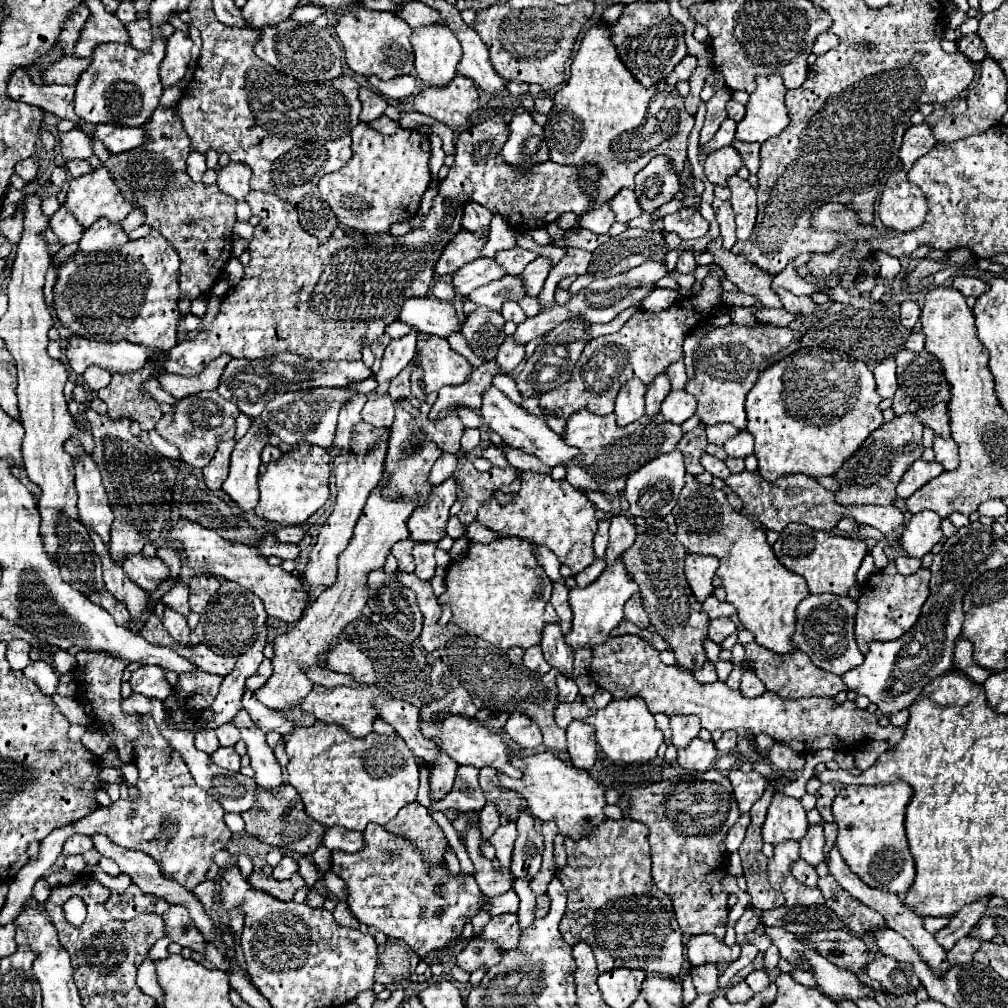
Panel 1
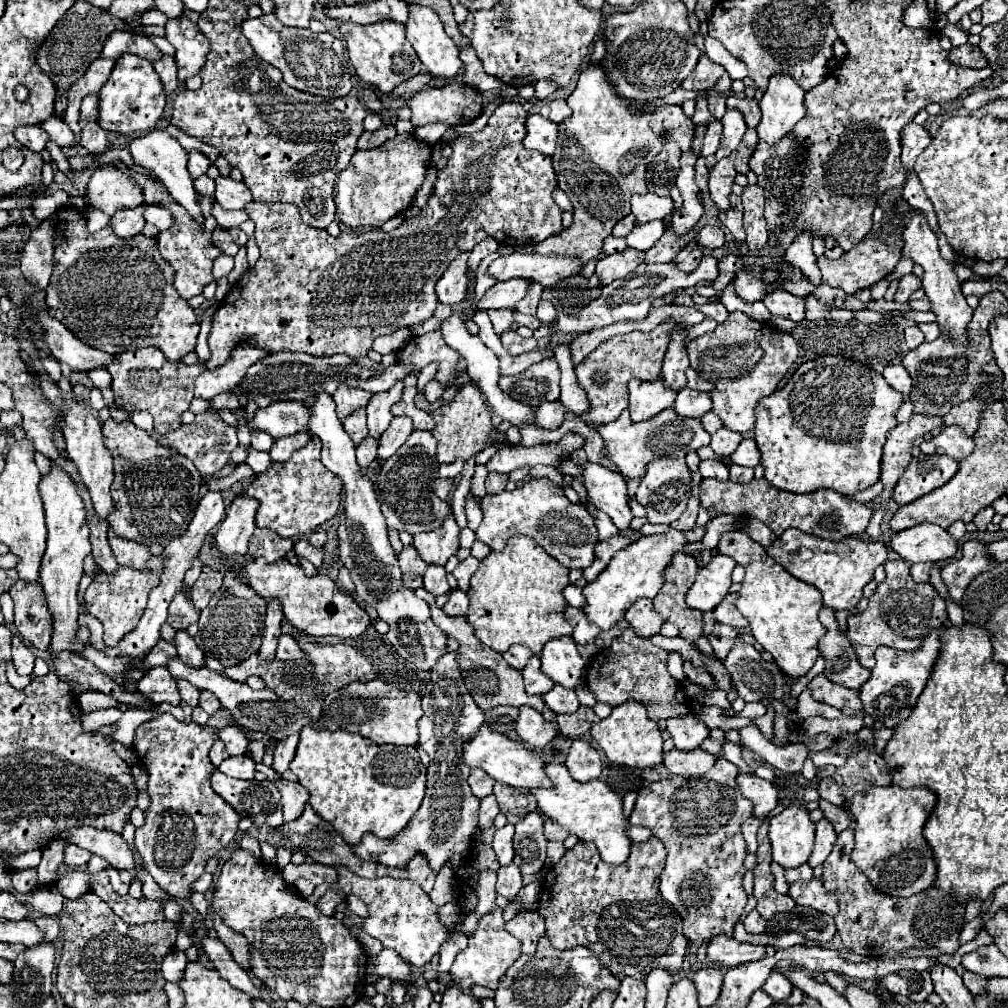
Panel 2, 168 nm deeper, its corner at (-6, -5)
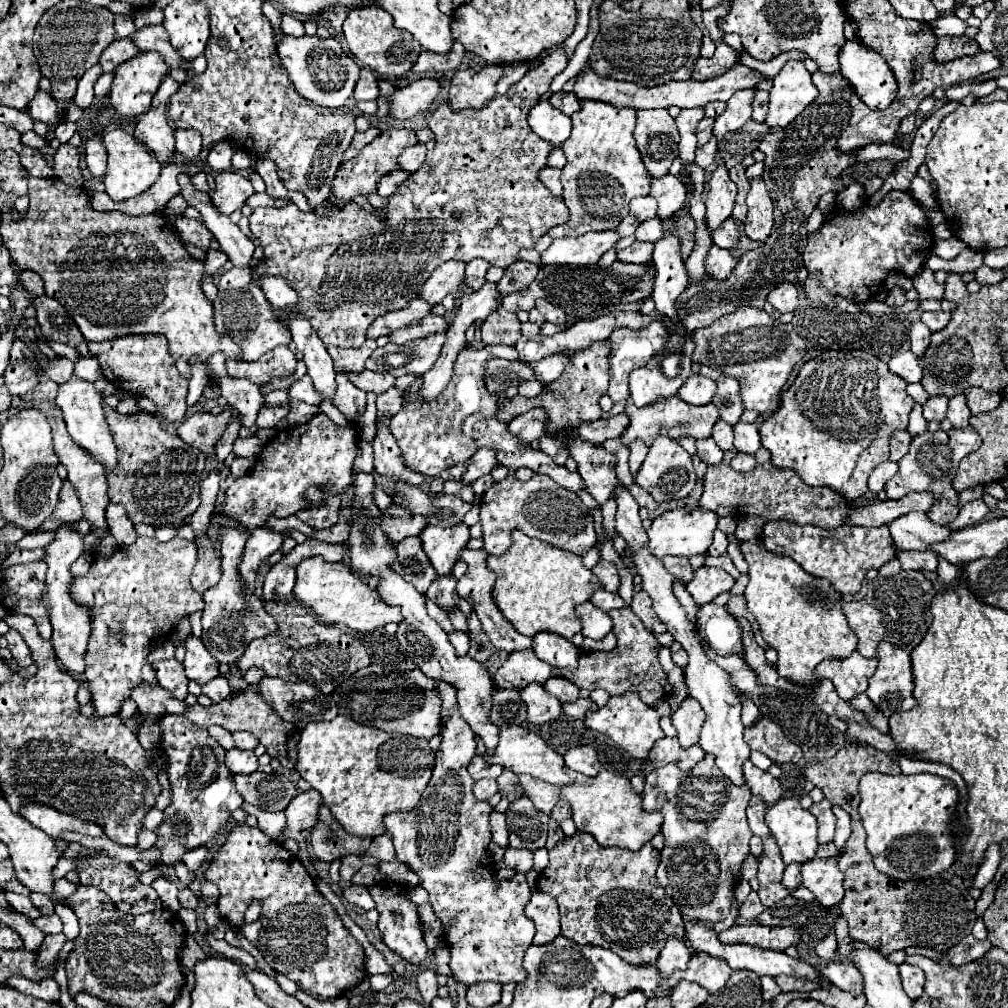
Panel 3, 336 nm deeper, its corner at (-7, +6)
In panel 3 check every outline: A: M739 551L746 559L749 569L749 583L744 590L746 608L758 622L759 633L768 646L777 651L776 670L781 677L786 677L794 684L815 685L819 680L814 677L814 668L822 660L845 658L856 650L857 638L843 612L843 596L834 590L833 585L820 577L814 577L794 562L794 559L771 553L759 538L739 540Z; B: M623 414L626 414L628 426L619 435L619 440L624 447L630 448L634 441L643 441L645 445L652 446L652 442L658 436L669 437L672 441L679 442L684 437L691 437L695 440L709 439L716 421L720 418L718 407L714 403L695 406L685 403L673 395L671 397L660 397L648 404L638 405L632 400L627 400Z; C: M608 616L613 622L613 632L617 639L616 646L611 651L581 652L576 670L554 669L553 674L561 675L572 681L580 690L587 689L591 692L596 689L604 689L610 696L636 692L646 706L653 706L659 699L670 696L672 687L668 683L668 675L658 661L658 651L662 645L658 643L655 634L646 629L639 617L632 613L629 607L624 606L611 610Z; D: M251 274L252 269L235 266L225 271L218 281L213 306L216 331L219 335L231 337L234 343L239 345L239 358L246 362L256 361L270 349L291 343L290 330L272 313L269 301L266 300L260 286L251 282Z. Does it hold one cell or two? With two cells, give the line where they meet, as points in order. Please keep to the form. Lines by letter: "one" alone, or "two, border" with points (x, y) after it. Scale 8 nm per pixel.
A: one
B: one
C: one
D: one

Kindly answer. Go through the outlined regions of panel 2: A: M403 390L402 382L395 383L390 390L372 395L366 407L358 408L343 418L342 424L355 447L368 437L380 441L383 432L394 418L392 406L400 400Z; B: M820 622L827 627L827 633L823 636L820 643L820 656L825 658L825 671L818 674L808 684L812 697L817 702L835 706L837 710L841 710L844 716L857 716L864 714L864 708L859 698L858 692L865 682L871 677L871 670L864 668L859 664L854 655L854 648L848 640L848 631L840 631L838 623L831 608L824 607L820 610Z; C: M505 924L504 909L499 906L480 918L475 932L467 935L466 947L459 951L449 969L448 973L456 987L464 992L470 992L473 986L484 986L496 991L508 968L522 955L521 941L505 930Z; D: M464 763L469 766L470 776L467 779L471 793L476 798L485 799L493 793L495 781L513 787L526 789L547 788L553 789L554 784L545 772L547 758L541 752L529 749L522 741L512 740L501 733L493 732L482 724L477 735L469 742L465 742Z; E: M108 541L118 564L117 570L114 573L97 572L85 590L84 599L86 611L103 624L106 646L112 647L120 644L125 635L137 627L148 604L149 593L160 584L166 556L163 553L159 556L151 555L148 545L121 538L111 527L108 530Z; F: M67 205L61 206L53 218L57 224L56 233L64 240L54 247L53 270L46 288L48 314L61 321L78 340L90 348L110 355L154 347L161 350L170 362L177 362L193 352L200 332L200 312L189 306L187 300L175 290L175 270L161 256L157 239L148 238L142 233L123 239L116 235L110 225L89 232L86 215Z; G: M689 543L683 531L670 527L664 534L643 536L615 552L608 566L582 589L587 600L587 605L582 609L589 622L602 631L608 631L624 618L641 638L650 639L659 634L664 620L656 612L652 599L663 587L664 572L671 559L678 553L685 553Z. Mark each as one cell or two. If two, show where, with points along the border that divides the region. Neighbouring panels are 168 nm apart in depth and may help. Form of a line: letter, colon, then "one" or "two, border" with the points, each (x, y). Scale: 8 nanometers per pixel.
A: two, border (366, 407), (367, 422), (368, 436)
B: two, border (821, 673), (830, 681), (852, 689), (857, 693)
C: one
D: two, border (470, 769), (472, 767), (480, 767), (495, 780)
E: two, border (152, 555), (146, 561), (143, 568), (118, 565)
F: one
G: two, border (651, 599), (648, 597), (635, 599), (626, 609), (624, 617)

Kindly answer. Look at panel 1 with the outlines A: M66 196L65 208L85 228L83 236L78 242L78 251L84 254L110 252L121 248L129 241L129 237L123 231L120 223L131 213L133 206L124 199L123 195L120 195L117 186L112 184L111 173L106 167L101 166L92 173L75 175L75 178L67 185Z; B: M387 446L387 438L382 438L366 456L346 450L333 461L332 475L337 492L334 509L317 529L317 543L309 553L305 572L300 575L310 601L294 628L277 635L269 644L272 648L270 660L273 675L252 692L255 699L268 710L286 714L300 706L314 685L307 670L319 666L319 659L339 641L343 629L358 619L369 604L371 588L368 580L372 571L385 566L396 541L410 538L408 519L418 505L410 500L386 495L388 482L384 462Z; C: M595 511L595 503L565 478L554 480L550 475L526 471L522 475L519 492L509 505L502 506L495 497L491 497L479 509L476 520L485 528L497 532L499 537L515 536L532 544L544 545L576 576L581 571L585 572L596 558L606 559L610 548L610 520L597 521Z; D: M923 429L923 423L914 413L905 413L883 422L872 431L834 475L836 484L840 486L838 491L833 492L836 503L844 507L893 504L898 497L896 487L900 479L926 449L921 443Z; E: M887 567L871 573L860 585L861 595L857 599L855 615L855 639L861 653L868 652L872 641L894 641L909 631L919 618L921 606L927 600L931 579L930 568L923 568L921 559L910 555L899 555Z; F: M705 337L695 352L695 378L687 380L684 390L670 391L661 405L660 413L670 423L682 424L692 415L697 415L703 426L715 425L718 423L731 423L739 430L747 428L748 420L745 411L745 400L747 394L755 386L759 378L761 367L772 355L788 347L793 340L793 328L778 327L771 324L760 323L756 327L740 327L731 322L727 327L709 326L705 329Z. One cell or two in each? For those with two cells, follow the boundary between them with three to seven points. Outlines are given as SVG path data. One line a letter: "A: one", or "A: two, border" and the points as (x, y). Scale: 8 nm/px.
A: two, border (119, 224), (117, 222), (109, 222), (102, 217), (95, 220), (85, 229)
B: two, border (384, 479), (368, 494), (354, 524), (350, 540), (338, 555), (334, 583), (310, 600)
C: two, border (598, 521), (592, 540), (592, 548), (596, 557)
D: one
E: two, border (893, 561), (895, 567), (903, 575), (912, 574), (921, 567)
F: two, border (684, 390), (696, 400), (694, 414)

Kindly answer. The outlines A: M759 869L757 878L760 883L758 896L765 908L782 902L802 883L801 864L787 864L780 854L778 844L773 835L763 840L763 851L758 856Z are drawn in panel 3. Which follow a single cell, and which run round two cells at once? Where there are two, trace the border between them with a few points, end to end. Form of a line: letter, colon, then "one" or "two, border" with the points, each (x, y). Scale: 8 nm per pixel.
A: two, border (787, 864), (783, 870), (781, 882), (790, 890)

